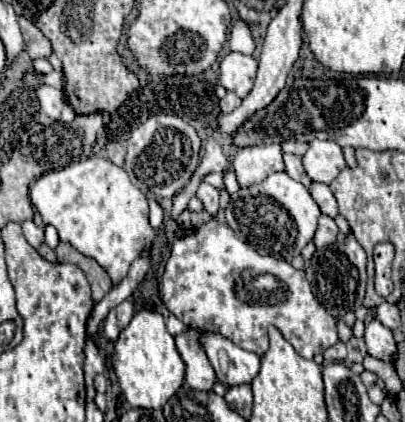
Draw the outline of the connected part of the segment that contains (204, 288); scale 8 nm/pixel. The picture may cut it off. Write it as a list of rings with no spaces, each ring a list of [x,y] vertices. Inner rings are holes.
[[[210,219],[196,233],[182,235],[172,243],[170,259],[162,275],[162,301],[186,327],[204,327],[220,333],[260,357],[268,351],[268,327],[276,327],[304,359],[324,353],[338,341],[336,319],[316,301],[304,271],[294,269],[288,261],[258,255],[250,245],[240,241],[228,225],[216,219]],[[244,271],[250,275],[270,273],[278,277],[288,285],[288,299],[276,305],[242,301],[236,295],[236,281]]]

